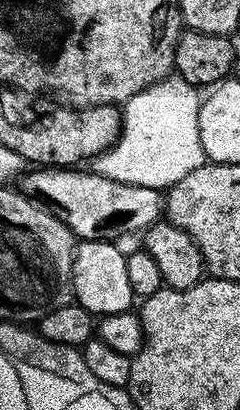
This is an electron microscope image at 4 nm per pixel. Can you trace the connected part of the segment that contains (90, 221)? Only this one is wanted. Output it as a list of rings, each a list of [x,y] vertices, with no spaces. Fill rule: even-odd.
[[[39,168],[35,172],[23,177],[22,189],[32,197],[39,197],[49,203],[54,209],[59,211],[60,217],[63,218],[74,237],[79,240],[89,241],[91,239],[103,239],[112,241],[120,239],[119,236],[138,235],[139,228],[149,226],[157,220],[155,214],[155,194],[156,189],[151,186],[128,185],[125,182],[111,180],[104,177],[95,170],[90,172],[79,172],[77,168]]]

